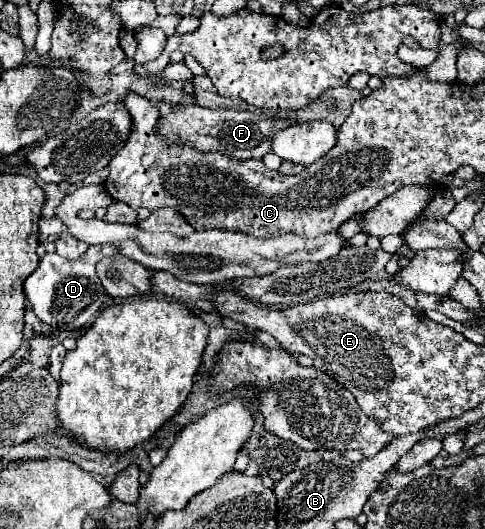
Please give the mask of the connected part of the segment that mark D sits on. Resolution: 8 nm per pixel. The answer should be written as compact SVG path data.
M91 245L81 257L81 261L69 261L61 257L59 253L47 253L41 261L39 267L25 279L25 297L35 311L35 315L57 329L63 331L77 331L85 327L101 309L107 293L95 273L95 263L103 257L115 255L117 249L113 245Z

